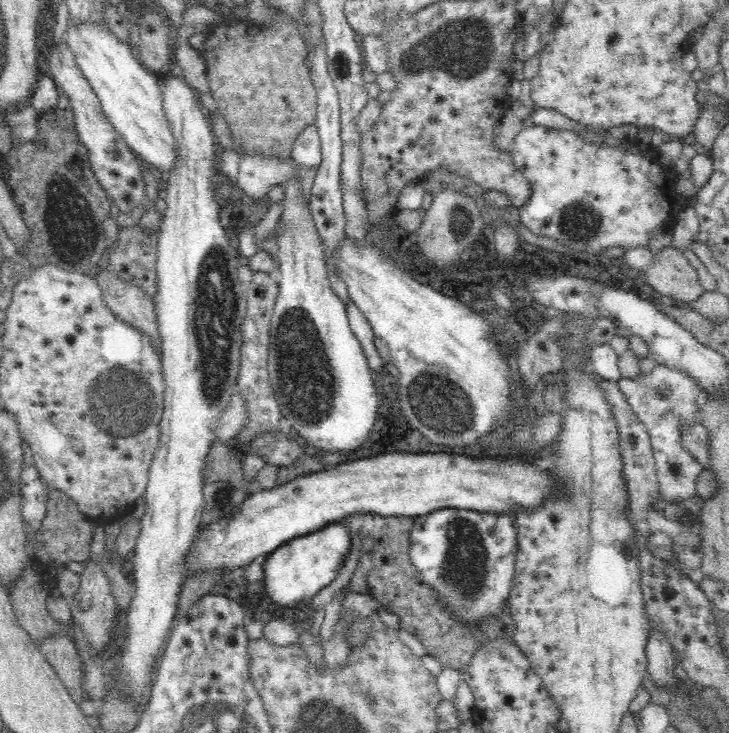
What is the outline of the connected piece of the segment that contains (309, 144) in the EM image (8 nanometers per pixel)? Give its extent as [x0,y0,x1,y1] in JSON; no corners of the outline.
[291,124,322,169]

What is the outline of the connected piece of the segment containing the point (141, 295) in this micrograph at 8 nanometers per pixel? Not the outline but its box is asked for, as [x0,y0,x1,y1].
[94,268,161,358]

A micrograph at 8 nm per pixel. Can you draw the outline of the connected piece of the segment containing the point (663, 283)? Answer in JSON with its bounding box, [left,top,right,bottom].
[646,245,703,304]

